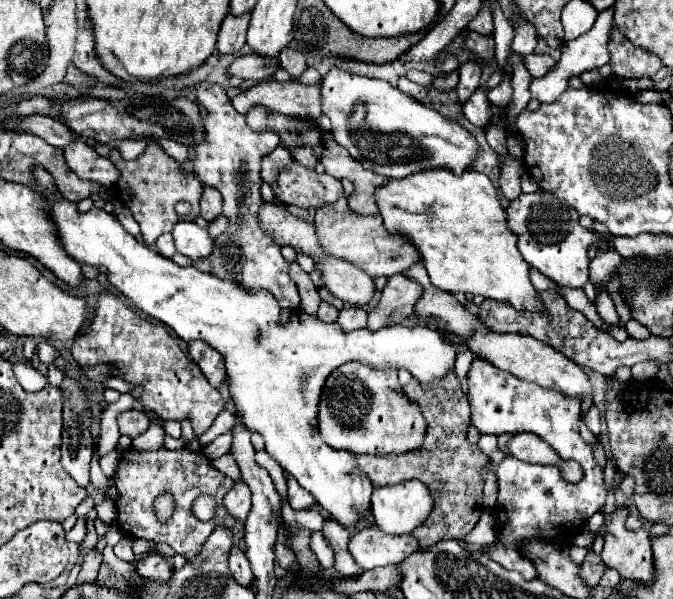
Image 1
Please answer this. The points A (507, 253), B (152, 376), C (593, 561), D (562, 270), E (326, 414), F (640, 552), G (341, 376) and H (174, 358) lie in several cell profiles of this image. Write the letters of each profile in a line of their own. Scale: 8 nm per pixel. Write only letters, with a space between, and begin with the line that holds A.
A
B H
C
D
E G
F

